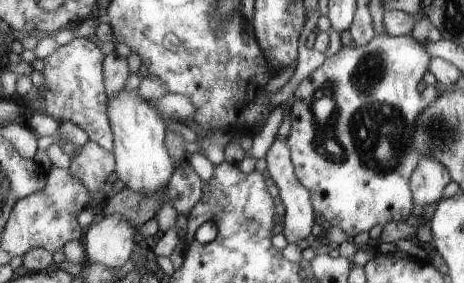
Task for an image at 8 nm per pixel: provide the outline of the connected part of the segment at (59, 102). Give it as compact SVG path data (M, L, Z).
M77 39L72 43L56 50L45 60L43 75L45 82L41 86L33 86L30 92L21 100L23 106L31 114L43 112L53 117L59 124L74 122L77 126L84 128L91 136L91 141L98 142L107 150L115 150L115 131L109 114L110 96L107 94L107 82L105 78L105 62L107 56L102 52L101 45L91 39Z

